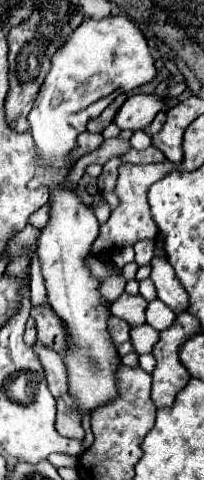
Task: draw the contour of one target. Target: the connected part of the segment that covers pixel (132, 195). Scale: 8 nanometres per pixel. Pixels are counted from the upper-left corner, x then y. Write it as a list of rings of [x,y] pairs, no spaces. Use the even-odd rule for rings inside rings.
[[[168,161],[164,163],[154,163],[154,165],[120,165],[118,169],[118,181],[114,187],[114,195],[118,197],[118,207],[112,209],[110,219],[100,225],[98,239],[94,241],[94,247],[90,255],[100,255],[110,249],[120,249],[126,245],[134,245],[136,241],[142,239],[154,239],[158,235],[158,227],[150,215],[150,205],[148,205],[148,189],[154,181],[164,177],[172,165]]]

